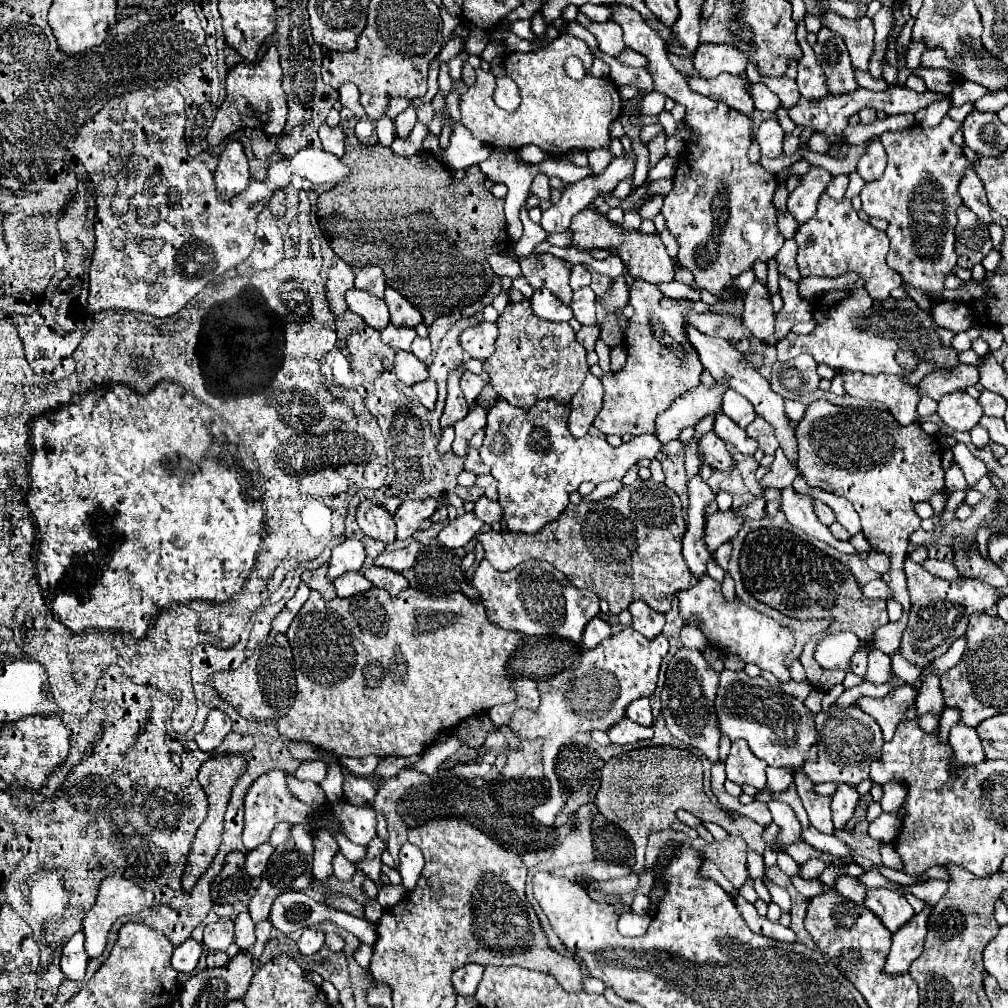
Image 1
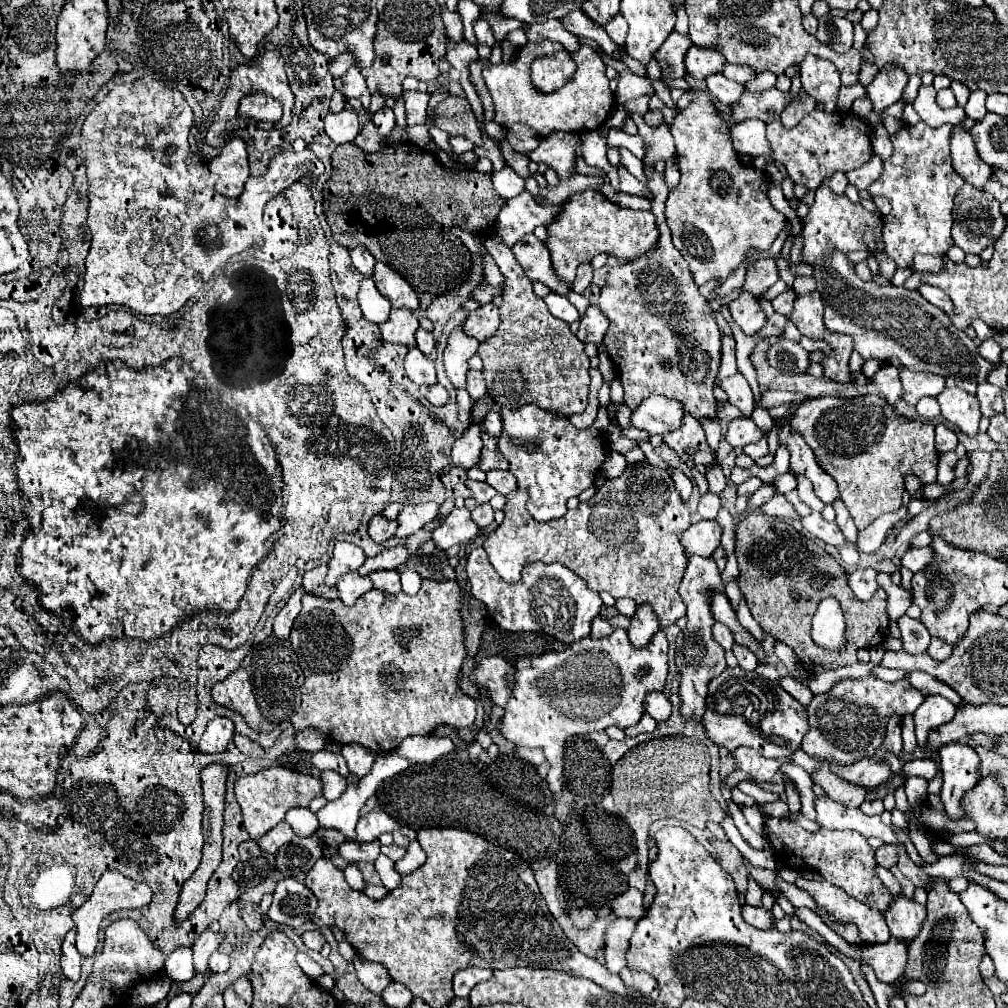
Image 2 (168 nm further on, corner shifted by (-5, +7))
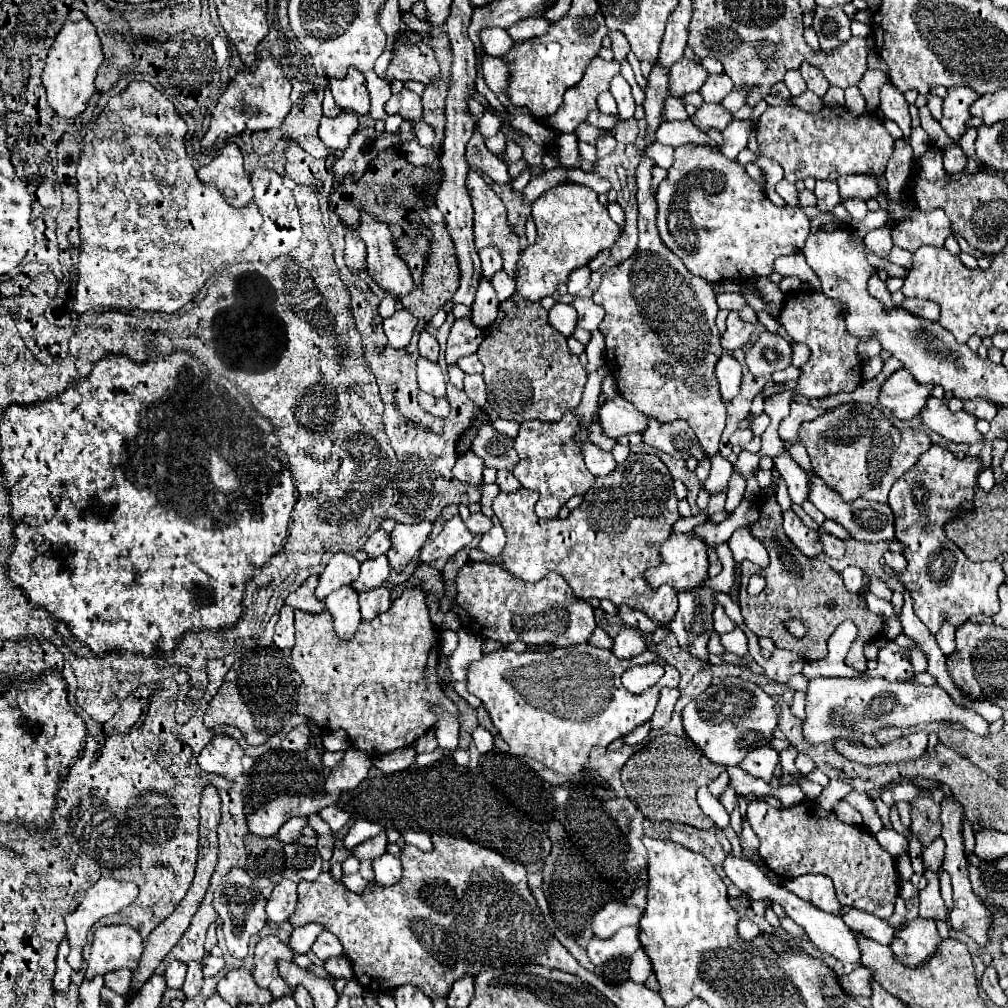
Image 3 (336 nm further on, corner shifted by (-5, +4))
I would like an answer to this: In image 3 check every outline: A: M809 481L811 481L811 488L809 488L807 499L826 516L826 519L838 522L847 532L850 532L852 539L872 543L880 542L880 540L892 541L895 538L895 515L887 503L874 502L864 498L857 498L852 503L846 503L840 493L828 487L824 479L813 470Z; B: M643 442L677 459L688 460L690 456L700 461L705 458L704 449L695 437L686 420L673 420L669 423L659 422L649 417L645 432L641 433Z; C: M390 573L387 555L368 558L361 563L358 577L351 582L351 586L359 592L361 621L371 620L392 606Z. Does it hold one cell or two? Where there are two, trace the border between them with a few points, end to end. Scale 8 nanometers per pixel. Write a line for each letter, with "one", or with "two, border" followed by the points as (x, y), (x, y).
A: one
B: one
C: two, border (388, 581), (385, 580), (375, 587), (366, 588), (359, 593)

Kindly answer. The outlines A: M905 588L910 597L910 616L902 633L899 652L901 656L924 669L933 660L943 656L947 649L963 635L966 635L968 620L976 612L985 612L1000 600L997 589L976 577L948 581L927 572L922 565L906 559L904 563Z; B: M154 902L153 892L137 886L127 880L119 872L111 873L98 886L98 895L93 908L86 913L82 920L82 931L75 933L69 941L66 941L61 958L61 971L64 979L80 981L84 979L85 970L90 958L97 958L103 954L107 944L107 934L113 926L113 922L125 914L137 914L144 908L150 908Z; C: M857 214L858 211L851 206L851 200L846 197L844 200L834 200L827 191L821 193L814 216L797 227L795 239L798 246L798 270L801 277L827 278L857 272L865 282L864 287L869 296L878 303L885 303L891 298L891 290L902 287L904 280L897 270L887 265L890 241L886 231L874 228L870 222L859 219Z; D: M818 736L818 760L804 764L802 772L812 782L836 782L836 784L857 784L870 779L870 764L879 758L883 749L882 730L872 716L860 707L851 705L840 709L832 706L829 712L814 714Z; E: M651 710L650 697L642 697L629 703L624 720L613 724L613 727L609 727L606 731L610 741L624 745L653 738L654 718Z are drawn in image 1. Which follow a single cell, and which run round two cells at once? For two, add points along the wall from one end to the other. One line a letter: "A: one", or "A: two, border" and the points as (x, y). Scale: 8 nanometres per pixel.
A: one
B: two, border (82, 930), (84, 934), (84, 950), (89, 958)
C: one
D: one
E: two, border (625, 717), (641, 725), (653, 727)

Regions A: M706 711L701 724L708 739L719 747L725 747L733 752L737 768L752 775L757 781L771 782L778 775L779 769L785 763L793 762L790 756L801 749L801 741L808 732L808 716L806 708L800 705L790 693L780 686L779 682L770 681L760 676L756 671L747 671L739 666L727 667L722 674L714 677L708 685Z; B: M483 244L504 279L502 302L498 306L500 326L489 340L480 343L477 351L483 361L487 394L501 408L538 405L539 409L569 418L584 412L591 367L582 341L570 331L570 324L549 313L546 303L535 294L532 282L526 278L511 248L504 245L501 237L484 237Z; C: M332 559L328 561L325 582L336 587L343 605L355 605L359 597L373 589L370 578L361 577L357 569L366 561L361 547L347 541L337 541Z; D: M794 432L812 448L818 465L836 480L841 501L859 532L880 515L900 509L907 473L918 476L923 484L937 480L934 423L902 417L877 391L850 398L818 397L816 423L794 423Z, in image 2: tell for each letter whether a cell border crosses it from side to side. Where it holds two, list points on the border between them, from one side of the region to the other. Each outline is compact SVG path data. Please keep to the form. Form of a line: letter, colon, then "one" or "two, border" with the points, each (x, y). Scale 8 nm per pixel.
A: two, border (733, 752), (738, 746), (749, 746), (764, 756), (789, 757)
B: one
C: two, border (356, 572), (348, 571), (342, 574), (336, 580), (335, 586)
D: one

